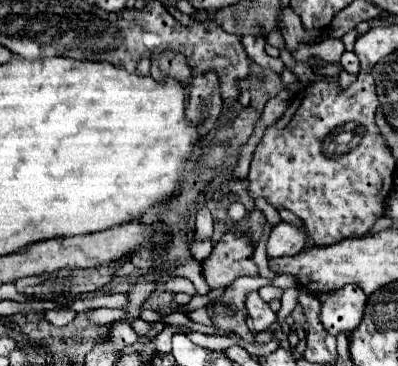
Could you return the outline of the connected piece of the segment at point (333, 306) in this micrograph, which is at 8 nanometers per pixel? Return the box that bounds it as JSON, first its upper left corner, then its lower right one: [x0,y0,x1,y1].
[320,286,368,336]

